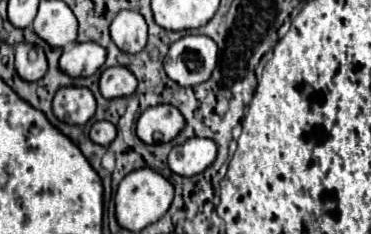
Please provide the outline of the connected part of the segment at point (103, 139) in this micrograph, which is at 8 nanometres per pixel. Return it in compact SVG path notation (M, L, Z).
M96 121L90 129L90 139L98 145L110 145L116 139L116 129L108 121Z

